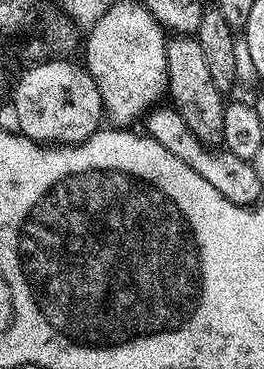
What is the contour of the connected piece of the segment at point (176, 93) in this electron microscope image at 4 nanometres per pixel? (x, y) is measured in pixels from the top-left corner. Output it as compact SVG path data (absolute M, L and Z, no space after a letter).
M176 35L168 39L166 95L169 97L170 107L181 114L181 118L185 118L185 126L193 130L193 134L203 145L222 145L225 134L225 96L213 82L213 74L209 74L209 65L205 62L205 53L198 40L190 36Z

